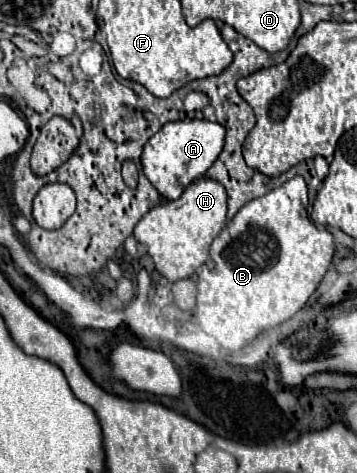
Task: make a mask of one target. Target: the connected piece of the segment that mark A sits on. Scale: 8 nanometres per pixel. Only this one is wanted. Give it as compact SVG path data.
M206 119L192 121L172 121L162 125L162 129L148 139L142 151L142 171L148 181L166 199L178 199L184 189L200 179L208 167L216 161L224 147L224 127Z

